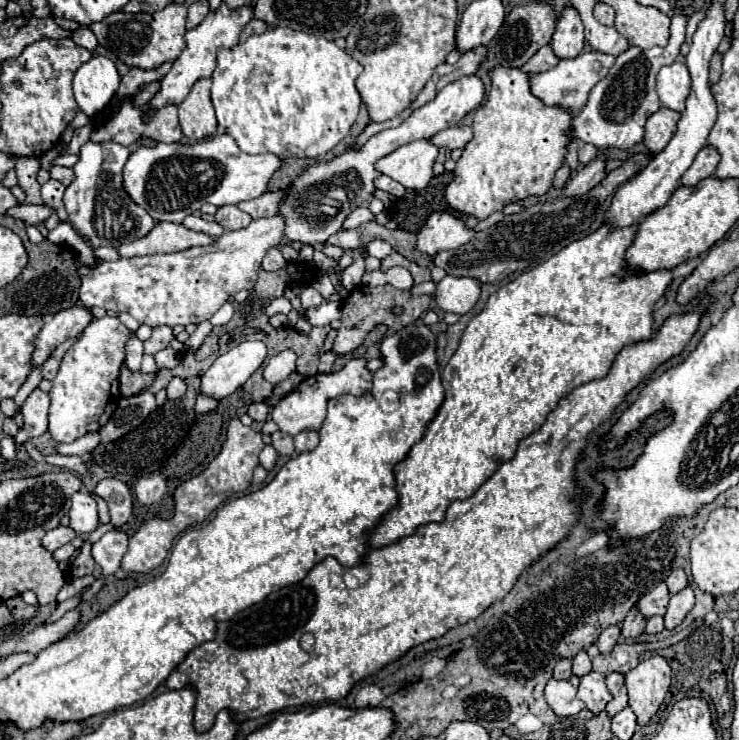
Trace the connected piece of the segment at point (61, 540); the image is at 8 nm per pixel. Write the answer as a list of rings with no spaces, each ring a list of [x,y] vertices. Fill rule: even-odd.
[[[59,525],[59,527],[55,527],[53,531],[49,531],[49,533],[43,537],[43,547],[53,553],[55,549],[59,549],[59,547],[65,545],[65,543],[69,543],[71,539],[75,539],[75,531],[73,531],[71,527]]]

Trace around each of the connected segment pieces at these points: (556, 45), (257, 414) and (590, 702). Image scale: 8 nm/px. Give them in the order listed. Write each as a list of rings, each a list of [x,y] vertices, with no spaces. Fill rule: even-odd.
[[[573,7],[565,9],[557,21],[557,29],[551,39],[551,49],[559,59],[573,59],[583,49],[583,23]]]
[[[251,403],[247,413],[249,413],[249,417],[251,417],[253,421],[265,421],[267,415],[269,415],[269,407],[267,407],[265,403]]]
[[[591,671],[587,675],[581,677],[581,685],[577,691],[577,697],[587,705],[587,709],[591,713],[601,713],[605,709],[605,705],[611,701],[611,693],[605,685],[605,675]]]

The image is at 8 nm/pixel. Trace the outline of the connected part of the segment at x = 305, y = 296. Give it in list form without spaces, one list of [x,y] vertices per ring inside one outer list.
[[[309,287],[309,289],[305,289],[305,291],[301,293],[301,305],[303,305],[303,309],[317,307],[317,305],[321,305],[321,303],[323,303],[323,297],[321,297],[321,293],[319,293],[317,289]]]

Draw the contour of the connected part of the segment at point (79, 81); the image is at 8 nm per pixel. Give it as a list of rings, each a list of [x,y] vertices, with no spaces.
[[[93,55],[83,63],[73,79],[75,99],[81,111],[89,117],[99,113],[119,89],[119,73],[115,63],[105,55]]]

